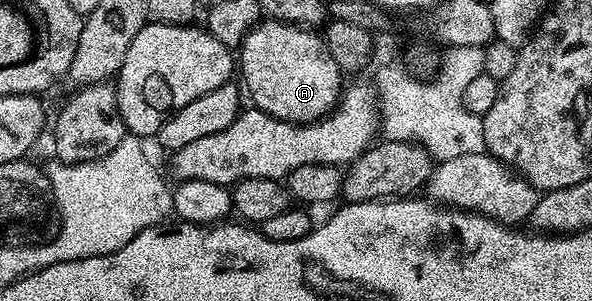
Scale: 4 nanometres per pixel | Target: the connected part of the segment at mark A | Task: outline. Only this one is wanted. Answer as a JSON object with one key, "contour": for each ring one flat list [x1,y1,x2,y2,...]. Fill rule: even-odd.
{"contour":[[267,18,242,38,241,51,241,82,257,110,289,123,313,123,337,107,344,90,344,72,332,61,326,40,317,30]]}

